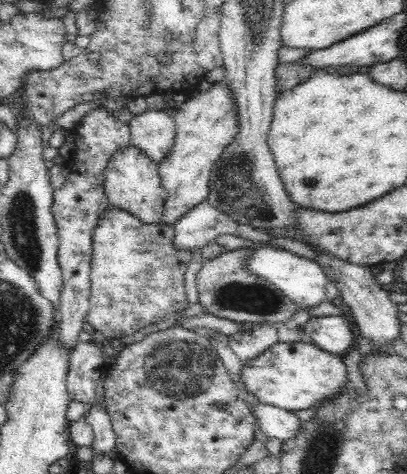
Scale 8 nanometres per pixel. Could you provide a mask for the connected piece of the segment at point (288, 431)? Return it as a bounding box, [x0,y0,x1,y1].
[252,404,302,442]

